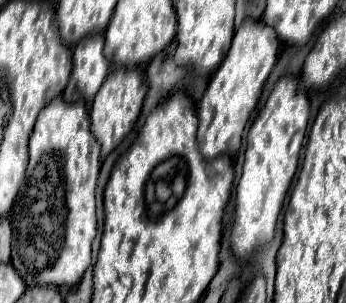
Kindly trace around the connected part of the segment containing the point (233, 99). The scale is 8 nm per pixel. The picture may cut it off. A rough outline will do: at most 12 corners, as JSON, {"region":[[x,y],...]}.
{"region":[[244,19],[198,105],[206,159],[238,153],[280,39]]}

